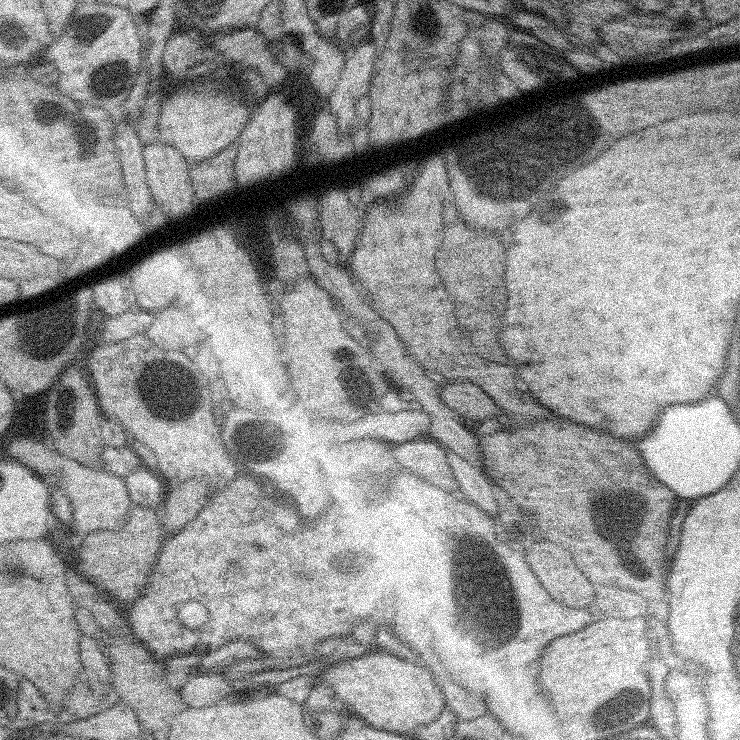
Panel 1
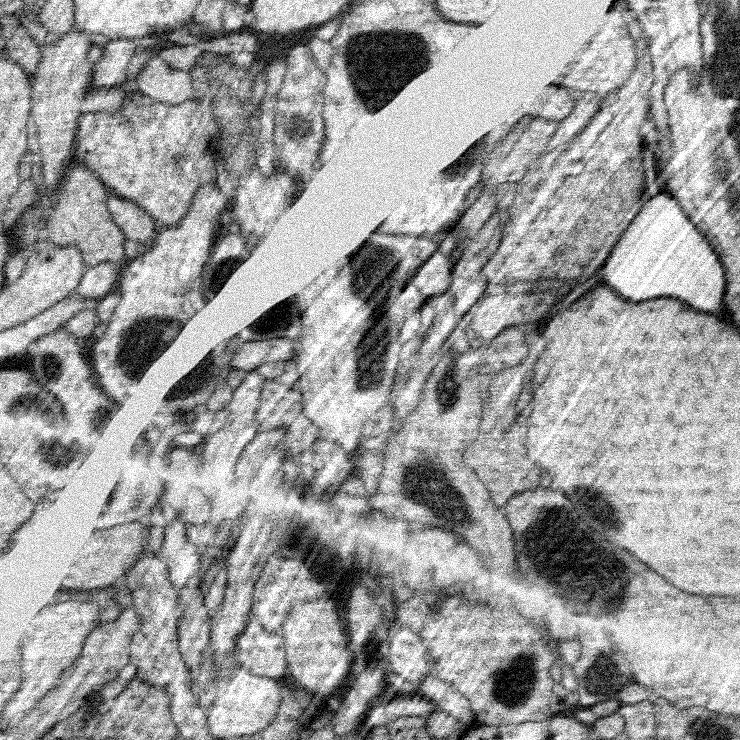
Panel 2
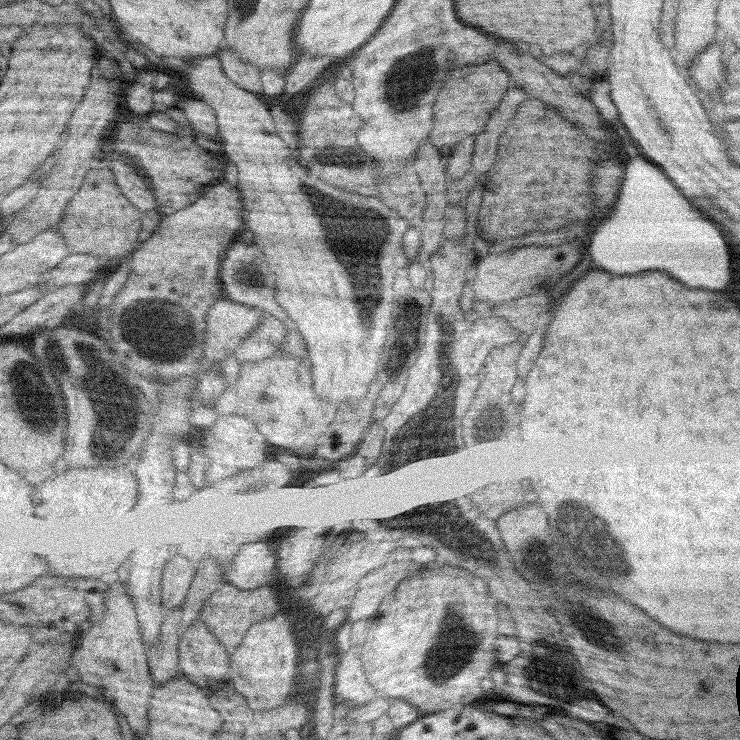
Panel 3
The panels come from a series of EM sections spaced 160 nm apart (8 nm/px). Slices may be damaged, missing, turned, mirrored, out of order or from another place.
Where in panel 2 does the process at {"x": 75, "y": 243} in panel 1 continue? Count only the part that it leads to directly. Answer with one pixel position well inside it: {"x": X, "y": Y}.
{"x": 52, "y": 639}

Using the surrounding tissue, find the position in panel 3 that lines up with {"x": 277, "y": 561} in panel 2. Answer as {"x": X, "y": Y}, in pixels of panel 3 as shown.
{"x": 243, "y": 589}

